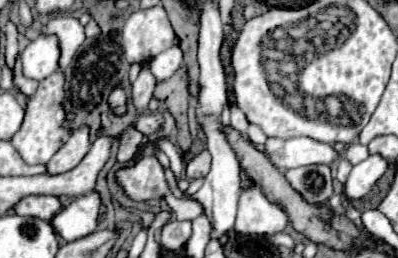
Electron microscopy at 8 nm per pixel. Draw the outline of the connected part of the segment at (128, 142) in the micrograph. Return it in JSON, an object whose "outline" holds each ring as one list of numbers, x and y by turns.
{"outline":[[126,129,124,139,122,139,122,145,120,145,118,155,116,155,118,163,128,163,128,161,134,157,134,153,138,151,138,147,140,147,142,141,144,141,144,135,142,135,140,131,136,131,136,129]]}

